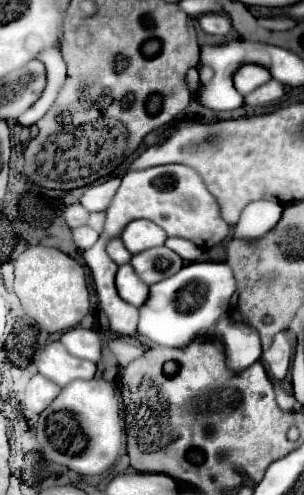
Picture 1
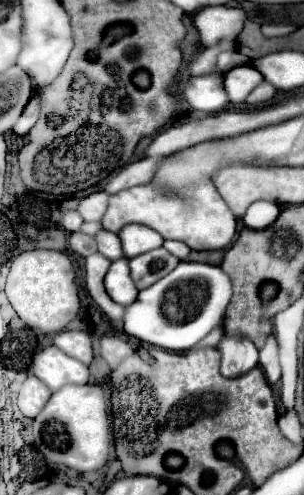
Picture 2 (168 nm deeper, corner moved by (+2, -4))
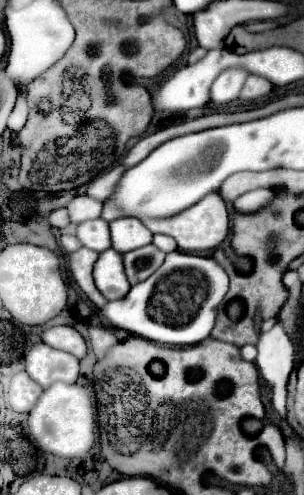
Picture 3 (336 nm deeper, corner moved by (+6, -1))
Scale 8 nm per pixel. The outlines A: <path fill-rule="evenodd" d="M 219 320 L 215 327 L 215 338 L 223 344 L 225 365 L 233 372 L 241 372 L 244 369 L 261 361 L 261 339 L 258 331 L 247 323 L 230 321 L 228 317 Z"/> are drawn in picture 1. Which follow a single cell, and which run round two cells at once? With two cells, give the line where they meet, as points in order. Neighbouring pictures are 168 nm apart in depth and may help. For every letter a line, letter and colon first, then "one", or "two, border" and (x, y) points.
A: one

